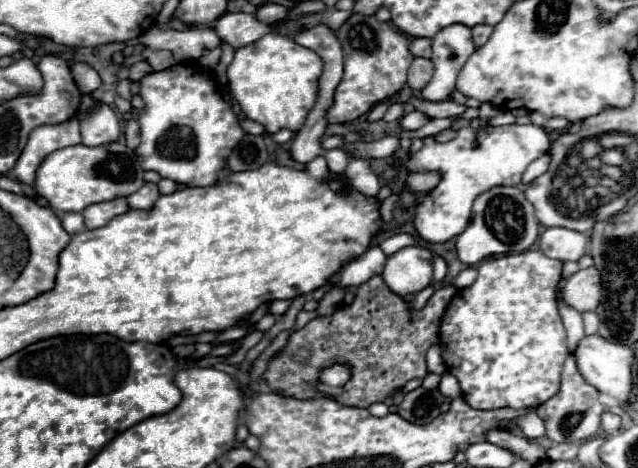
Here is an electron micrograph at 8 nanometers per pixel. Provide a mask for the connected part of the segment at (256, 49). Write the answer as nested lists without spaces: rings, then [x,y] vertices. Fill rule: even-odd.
[[[270,32],[234,52],[234,60],[228,66],[228,86],[246,116],[260,122],[266,132],[274,134],[282,128],[298,132],[318,98],[322,66],[324,62],[314,50],[296,44],[288,34]]]

